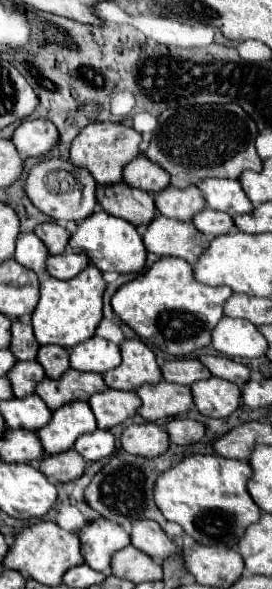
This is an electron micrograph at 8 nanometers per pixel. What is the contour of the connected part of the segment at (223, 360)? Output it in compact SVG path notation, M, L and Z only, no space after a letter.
M201 357L199 359L215 377L223 377L223 379L227 379L227 381L231 381L231 383L237 383L241 389L243 389L243 385L251 379L251 371L249 371L249 367L247 365L243 365L243 363L237 363L237 361L233 361L233 359L229 359L229 357Z

